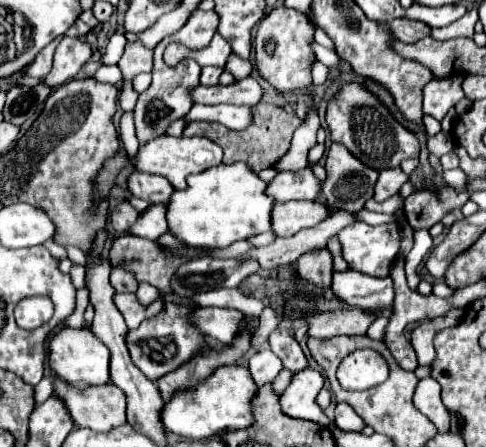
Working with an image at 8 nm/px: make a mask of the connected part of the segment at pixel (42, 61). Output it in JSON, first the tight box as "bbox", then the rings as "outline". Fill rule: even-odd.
{"bbox":[27,40,59,80],"outline":[[[53,40],[47,48],[43,48],[43,50],[37,54],[35,62],[27,68],[27,76],[35,76],[35,78],[39,78],[39,80],[45,80],[45,76],[49,74],[51,66],[53,66],[53,52],[55,52],[55,46],[57,46],[57,44],[59,44],[59,40]]]}

